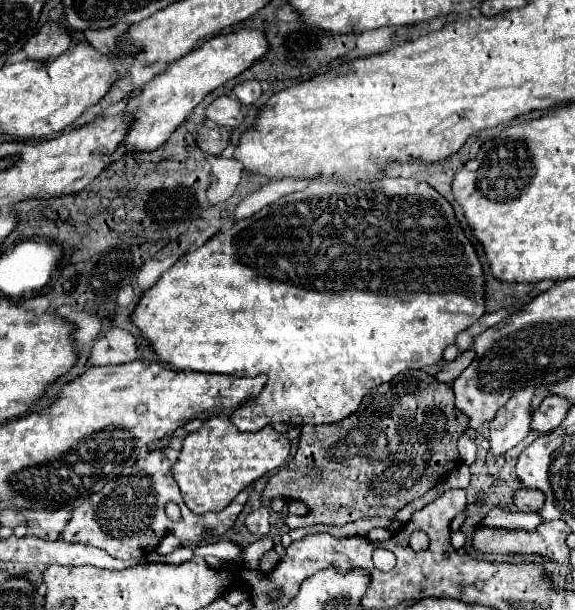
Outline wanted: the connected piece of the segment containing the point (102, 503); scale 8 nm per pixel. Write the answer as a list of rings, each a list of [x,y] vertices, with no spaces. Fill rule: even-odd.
[[[156,448],[148,450],[144,456],[140,456],[132,468],[124,490],[124,478],[106,484],[102,492],[86,498],[78,508],[74,508],[70,520],[66,522],[66,528],[62,532],[64,542],[78,542],[78,544],[90,544],[106,550],[110,556],[120,560],[144,560],[150,552],[156,550],[160,540],[166,534],[178,536],[184,544],[202,544],[202,532],[210,532],[212,536],[224,534],[244,508],[248,500],[248,490],[242,490],[230,506],[226,506],[222,512],[208,512],[208,514],[194,514],[184,504],[178,484],[172,476],[172,466],[178,460],[180,450],[174,448]],[[166,502],[176,502],[182,508],[182,520],[172,522],[164,506]]]

